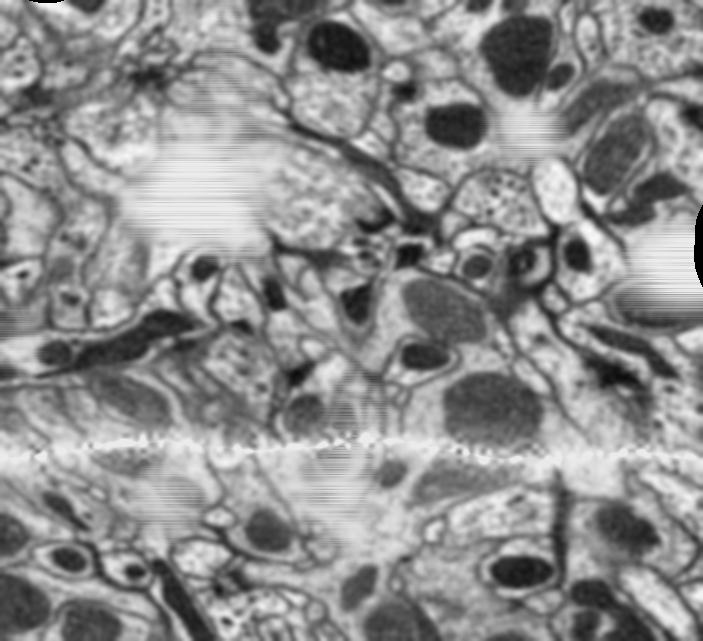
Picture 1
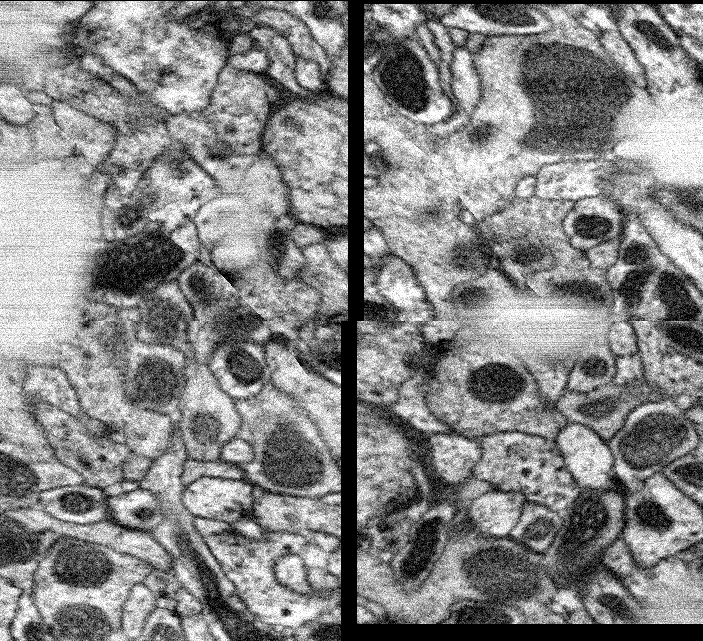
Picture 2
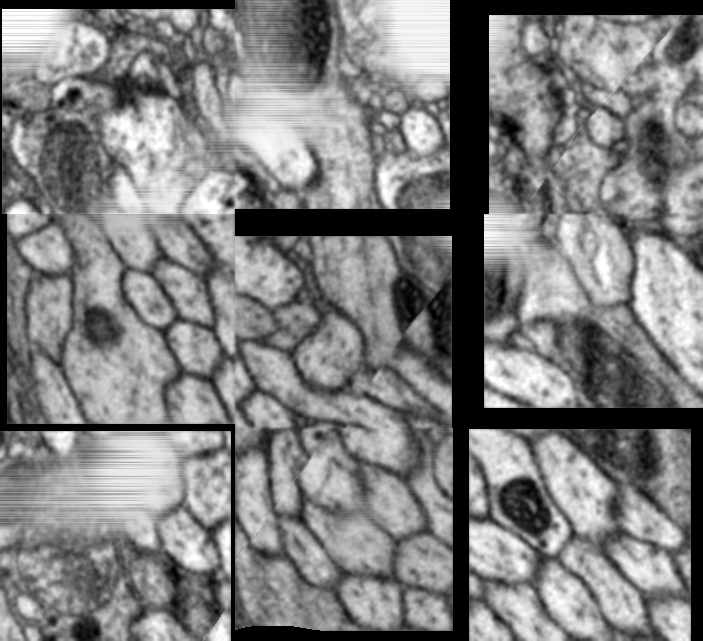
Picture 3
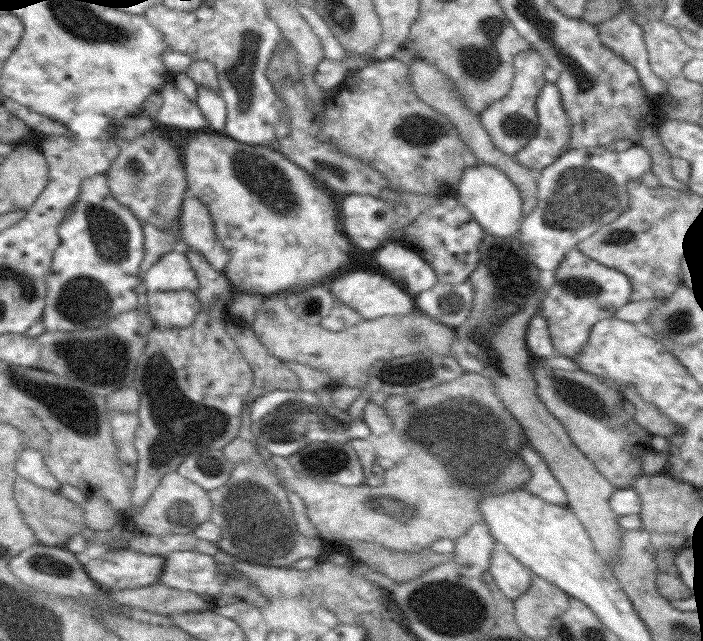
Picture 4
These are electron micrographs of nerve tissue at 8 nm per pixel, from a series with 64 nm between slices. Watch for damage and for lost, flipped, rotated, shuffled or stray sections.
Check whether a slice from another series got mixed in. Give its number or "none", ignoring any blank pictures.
3

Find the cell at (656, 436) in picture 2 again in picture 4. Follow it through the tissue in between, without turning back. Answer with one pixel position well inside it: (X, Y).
(582, 190)

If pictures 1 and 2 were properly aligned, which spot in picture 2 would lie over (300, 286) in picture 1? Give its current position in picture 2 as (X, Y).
(306, 252)

